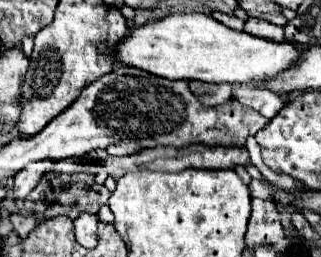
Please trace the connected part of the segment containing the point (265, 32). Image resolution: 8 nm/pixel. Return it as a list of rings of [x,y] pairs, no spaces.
[[[248,19],[244,31],[250,35],[256,35],[260,39],[268,39],[268,41],[276,41],[276,43],[284,41],[284,29],[278,25],[270,25],[262,19]]]

